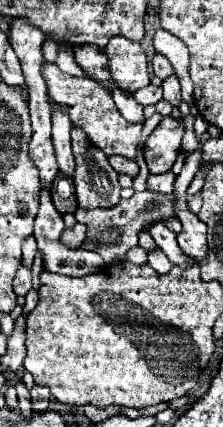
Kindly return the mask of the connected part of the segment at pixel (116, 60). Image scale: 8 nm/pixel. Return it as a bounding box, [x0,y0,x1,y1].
[107,37,149,91]

